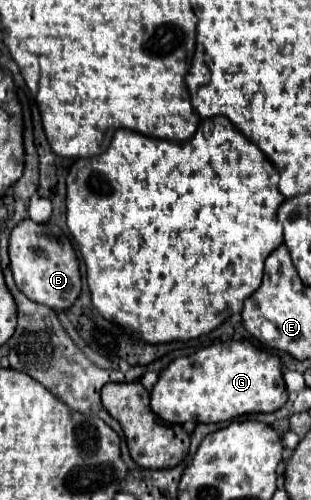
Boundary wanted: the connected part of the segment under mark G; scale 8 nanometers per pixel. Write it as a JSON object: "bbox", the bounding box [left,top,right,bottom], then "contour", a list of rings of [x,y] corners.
{"bbox":[151,339,287,423],"contour":[[[249,339],[243,341],[223,341],[213,343],[189,357],[179,357],[171,361],[159,375],[157,385],[151,391],[153,411],[167,423],[221,423],[247,413],[271,413],[287,403],[287,389],[283,379],[281,359],[273,351],[257,349]]]}

